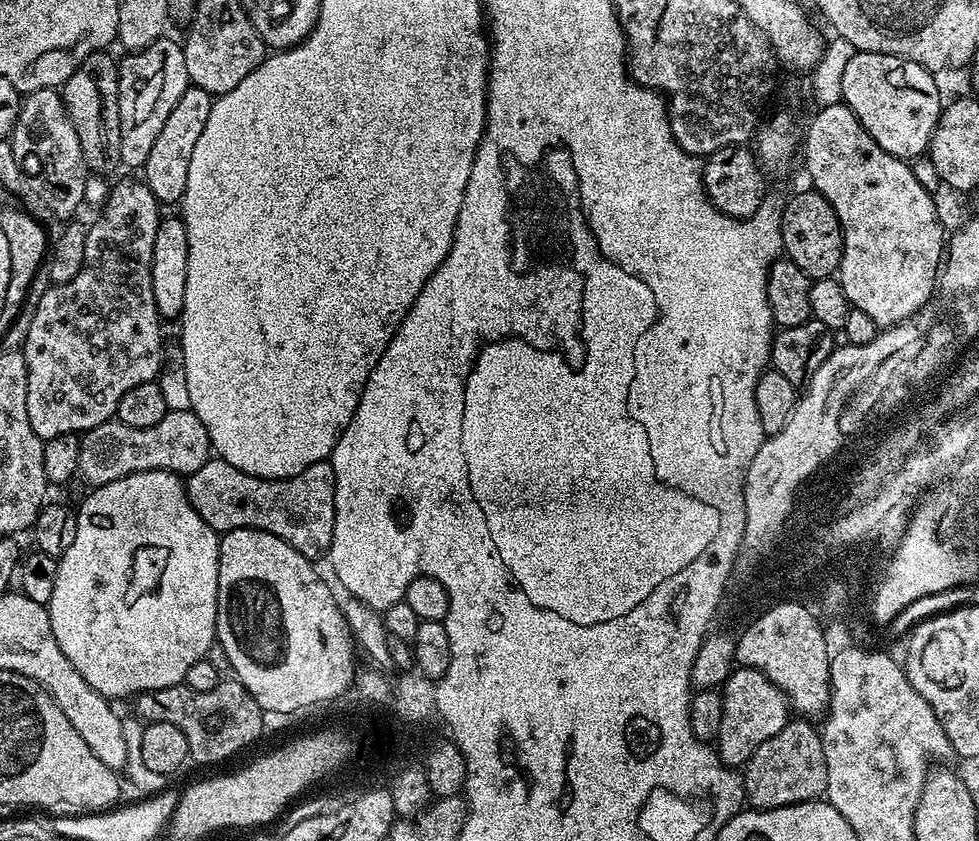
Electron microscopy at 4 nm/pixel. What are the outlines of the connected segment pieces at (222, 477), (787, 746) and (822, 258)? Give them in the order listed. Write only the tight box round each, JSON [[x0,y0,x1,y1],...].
[[187,458,334,562],[742,718,828,810],[780,190,844,280]]

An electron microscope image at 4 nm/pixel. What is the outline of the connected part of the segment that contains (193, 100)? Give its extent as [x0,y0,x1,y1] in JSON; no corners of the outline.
[142,86,213,206]

